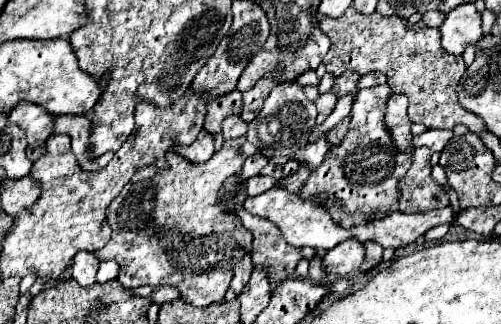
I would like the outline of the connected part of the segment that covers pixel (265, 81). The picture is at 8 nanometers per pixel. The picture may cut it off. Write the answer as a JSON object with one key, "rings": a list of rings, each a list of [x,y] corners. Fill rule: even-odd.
{"rings":[[[266,76],[266,78],[260,78],[260,82],[256,82],[256,86],[254,86],[252,90],[242,92],[242,100],[244,100],[244,104],[242,104],[240,118],[246,120],[246,122],[250,122],[252,118],[256,118],[258,112],[260,112],[260,108],[262,108],[264,98],[266,98],[268,92],[272,90],[272,86],[276,86],[276,84],[278,84],[276,78]]]}

